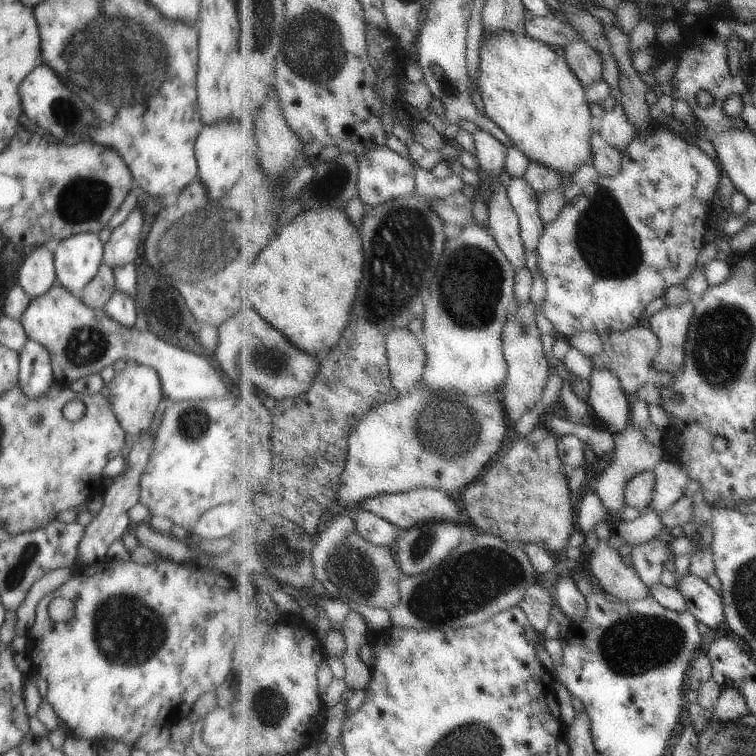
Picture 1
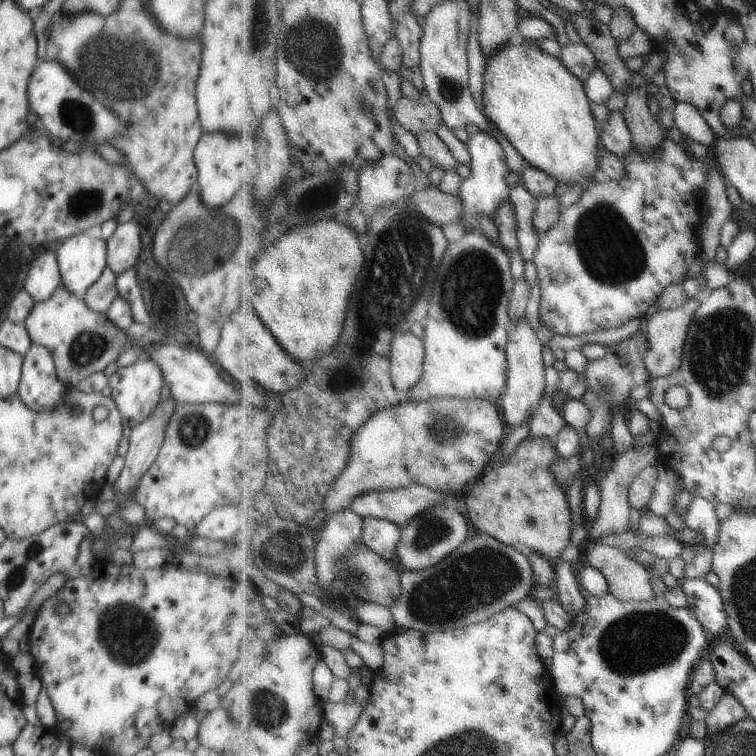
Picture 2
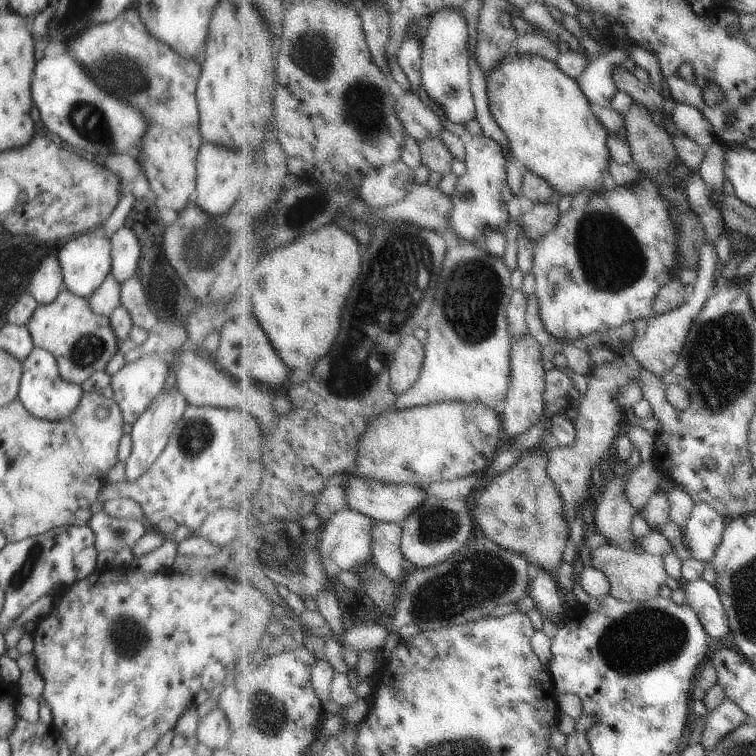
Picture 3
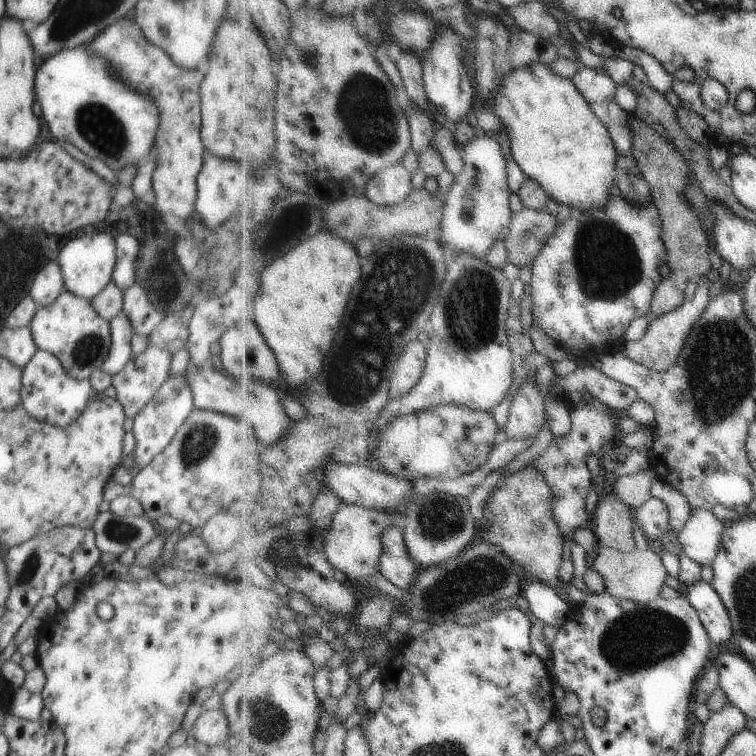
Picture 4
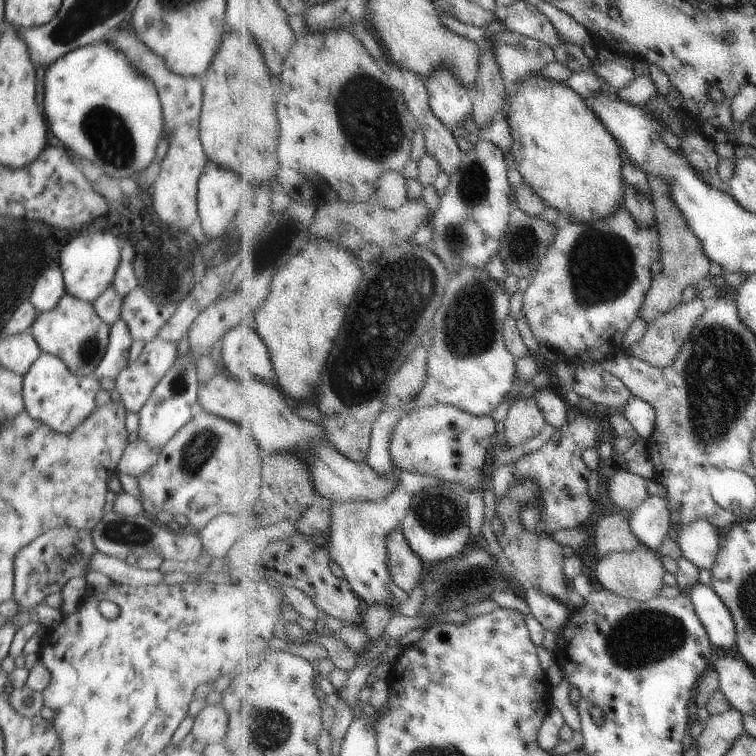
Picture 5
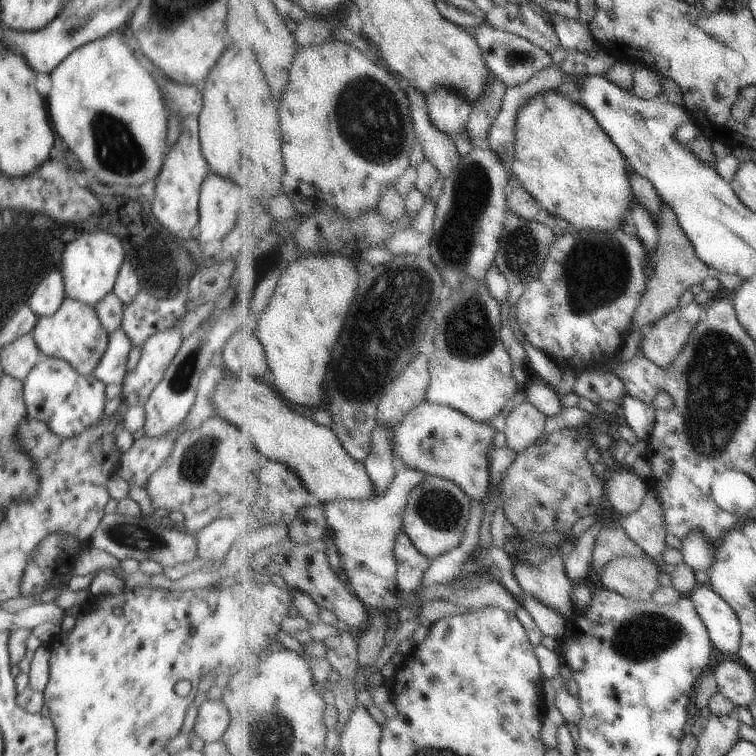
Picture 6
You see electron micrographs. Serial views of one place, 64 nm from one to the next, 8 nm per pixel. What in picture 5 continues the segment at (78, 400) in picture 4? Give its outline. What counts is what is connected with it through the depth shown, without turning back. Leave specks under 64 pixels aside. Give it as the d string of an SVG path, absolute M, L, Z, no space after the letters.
M41 353L23 377L25 412L53 432L71 434L97 410L96 394L100 389L100 381L93 374L84 377L74 375L60 358Z

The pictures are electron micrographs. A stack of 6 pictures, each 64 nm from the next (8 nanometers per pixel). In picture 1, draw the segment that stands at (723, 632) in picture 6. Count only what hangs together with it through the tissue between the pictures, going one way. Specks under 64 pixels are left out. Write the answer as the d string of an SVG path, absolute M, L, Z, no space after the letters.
M688 572L679 580L678 588L685 598L686 610L696 616L702 626L705 625L708 629L720 628L720 624L725 622L721 595L714 592L703 578Z

